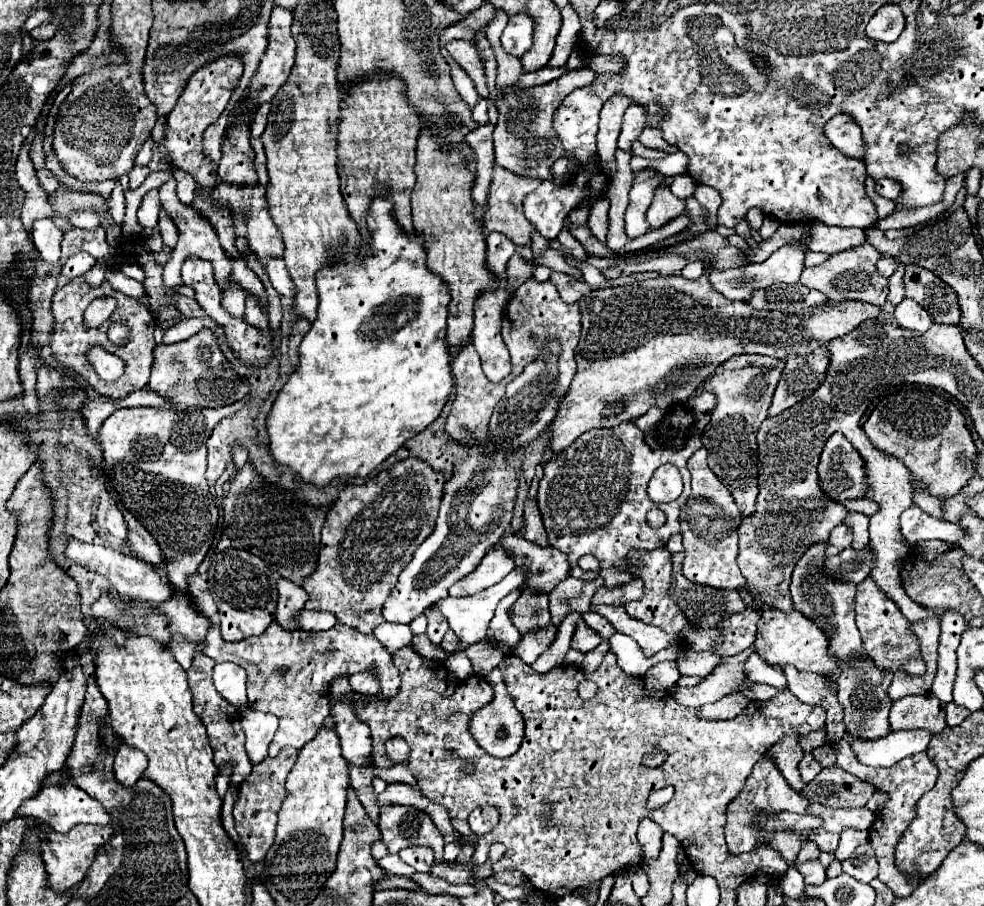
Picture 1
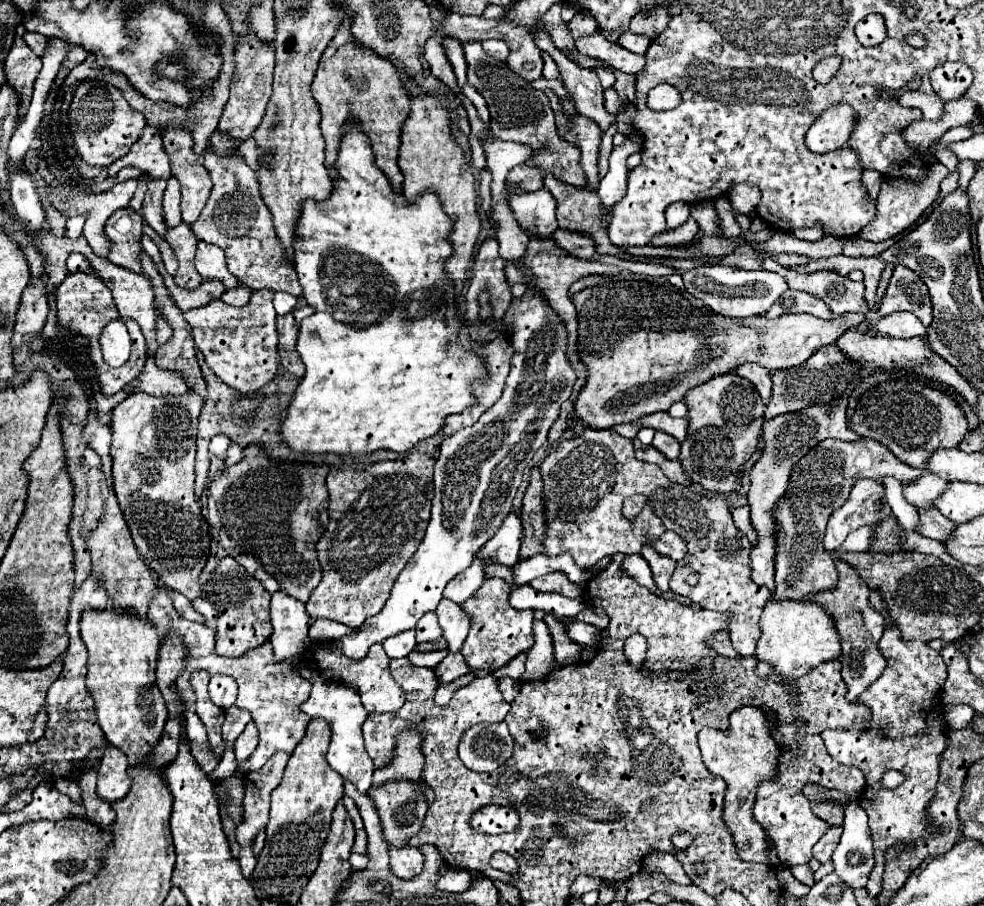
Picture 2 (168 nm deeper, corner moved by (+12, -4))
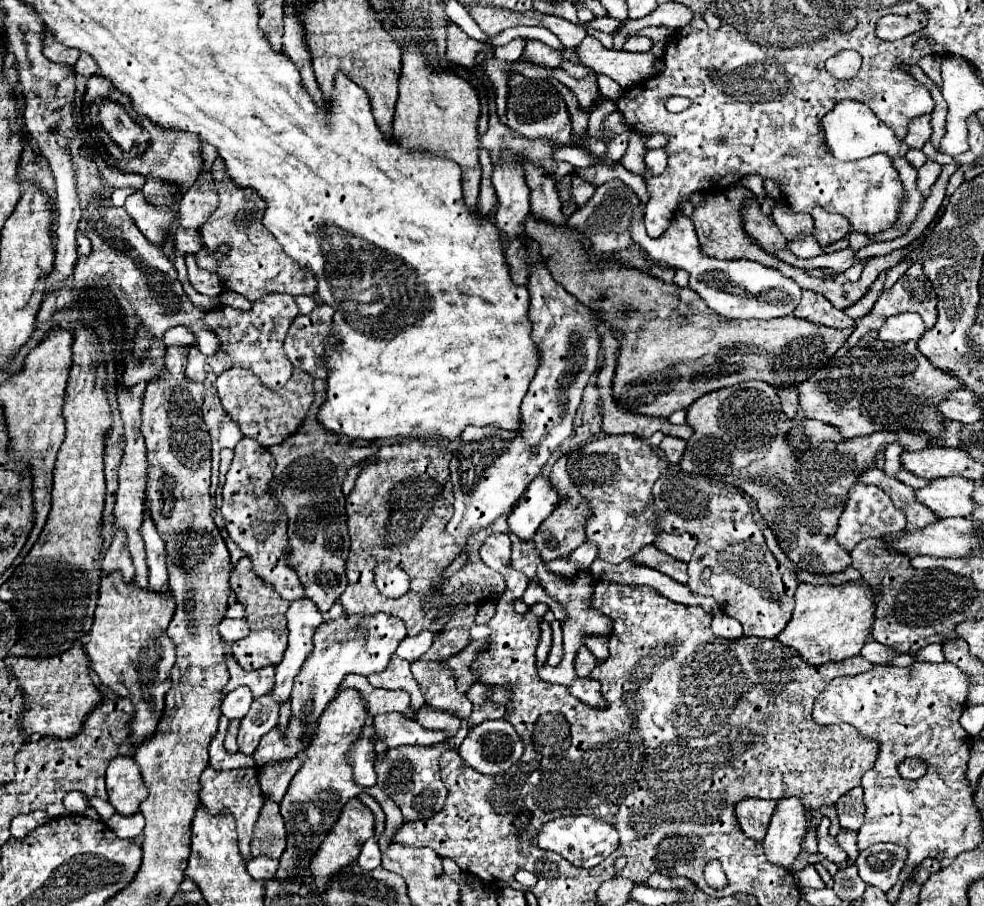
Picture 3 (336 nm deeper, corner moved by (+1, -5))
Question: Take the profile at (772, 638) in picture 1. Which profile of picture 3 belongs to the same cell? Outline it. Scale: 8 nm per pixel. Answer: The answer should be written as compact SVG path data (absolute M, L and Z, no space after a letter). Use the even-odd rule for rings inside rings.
M865 581L839 587L799 585L793 599L793 617L777 635L781 645L797 651L799 657L809 665L823 665L859 655L869 637L875 611L873 591L867 587Z

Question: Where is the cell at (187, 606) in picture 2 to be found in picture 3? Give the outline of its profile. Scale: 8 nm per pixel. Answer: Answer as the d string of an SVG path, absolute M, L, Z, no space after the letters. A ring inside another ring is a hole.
M223 619L221 623L219 623L219 633L221 633L221 637L225 639L225 641L237 641L237 639L241 639L241 637L245 637L247 633L249 633L249 627L245 625L245 621L243 619Z

